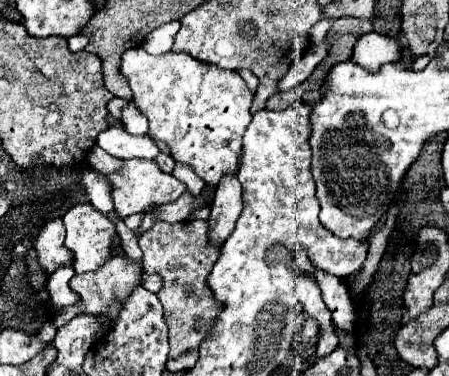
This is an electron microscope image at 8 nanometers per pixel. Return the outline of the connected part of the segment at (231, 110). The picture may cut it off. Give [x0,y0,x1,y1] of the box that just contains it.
[121,47,253,189]

